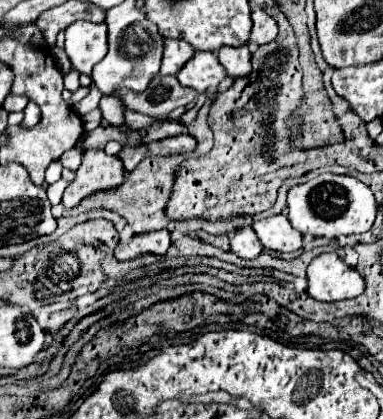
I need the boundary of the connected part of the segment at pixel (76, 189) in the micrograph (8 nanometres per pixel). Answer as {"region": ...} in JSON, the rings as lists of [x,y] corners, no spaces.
{"region":[[[87,149],[83,153],[83,163],[77,169],[77,177],[65,189],[61,203],[65,209],[73,209],[97,191],[119,187],[125,181],[123,175],[123,165],[117,157],[107,155],[103,149]]]}

